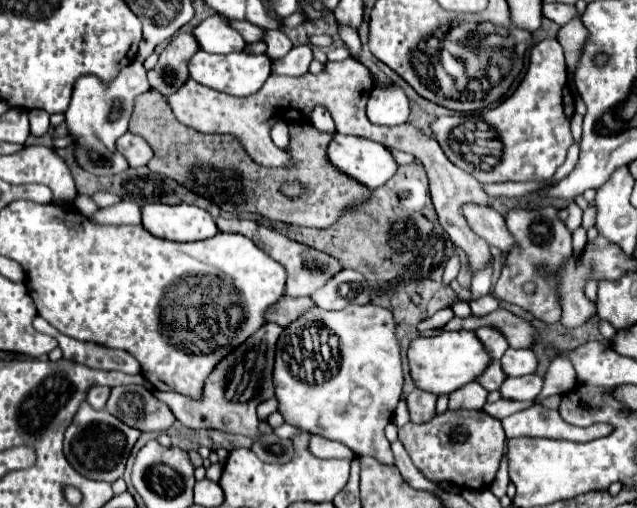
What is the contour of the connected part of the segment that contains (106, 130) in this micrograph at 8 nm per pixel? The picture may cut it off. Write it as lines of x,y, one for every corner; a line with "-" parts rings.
132,62
120,70
120,74
114,78
114,82
104,84
96,76
80,76
74,84
74,92
70,106
66,110
66,124
70,134
78,142
76,160
78,164
90,164
90,172
100,174
118,174
128,168
128,162
122,158
120,152
116,152
114,142
118,136
122,136
128,130
128,120
134,112
134,100
150,90
150,84
146,80
146,70
140,62

